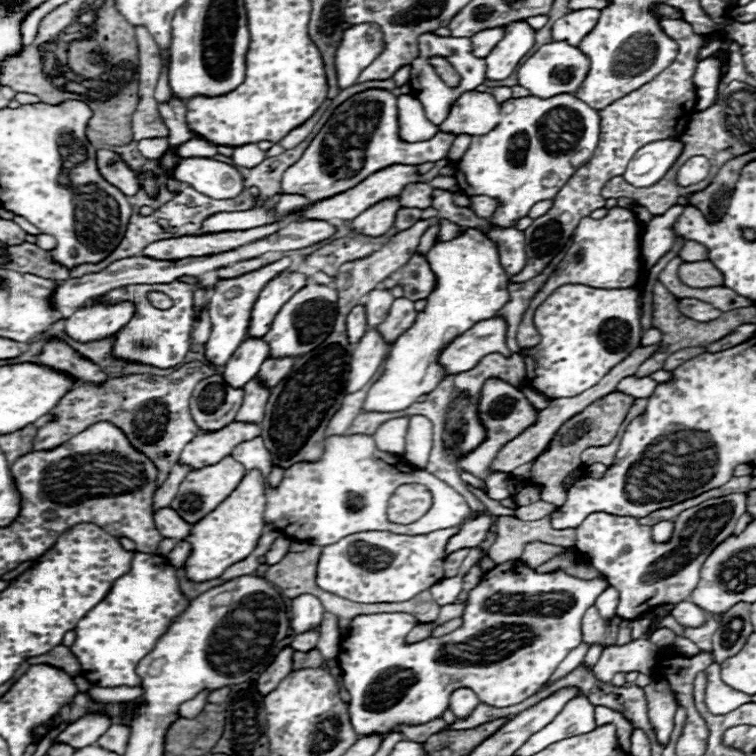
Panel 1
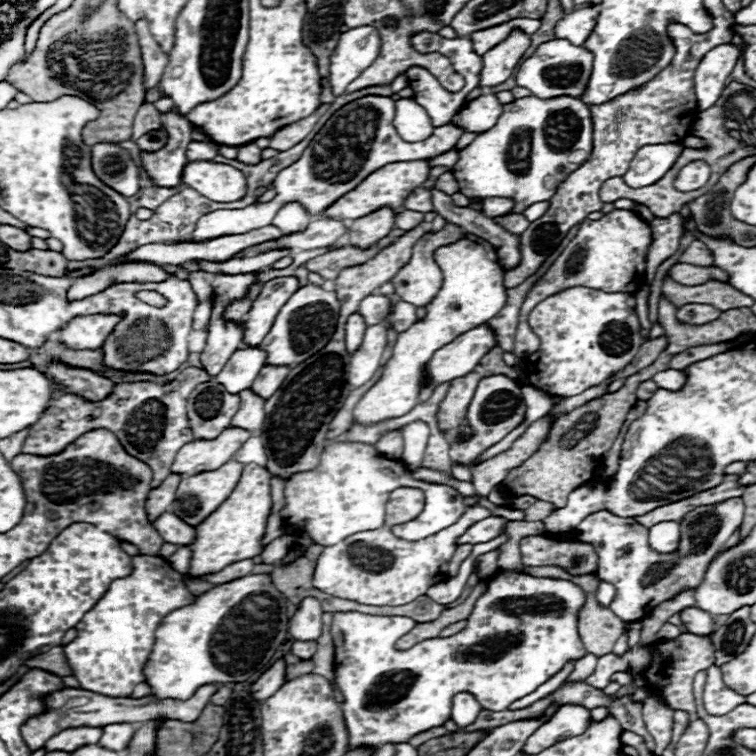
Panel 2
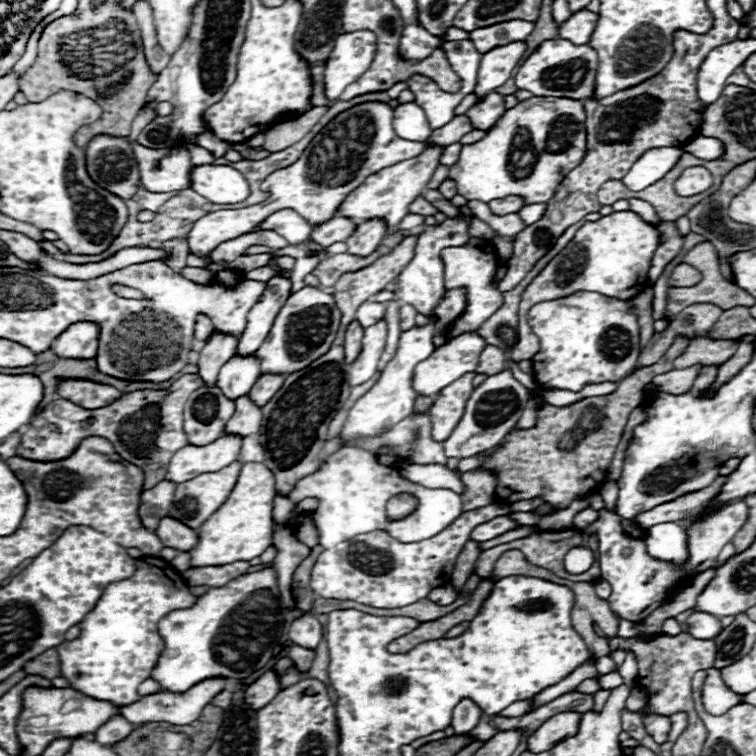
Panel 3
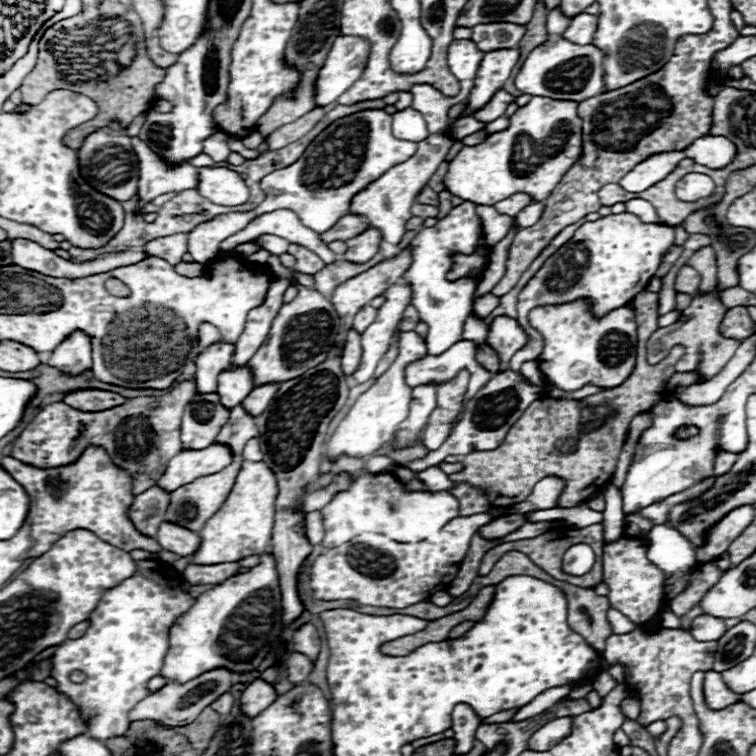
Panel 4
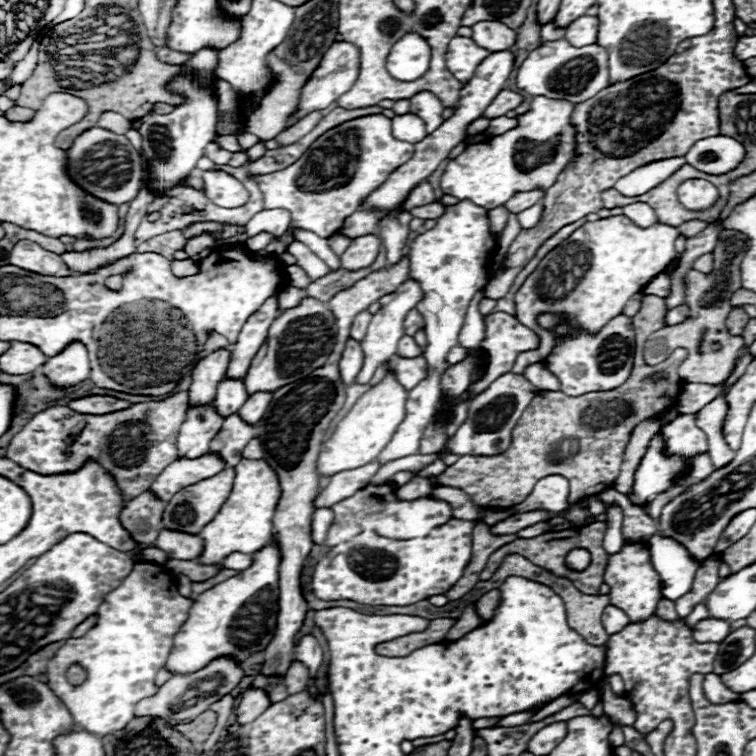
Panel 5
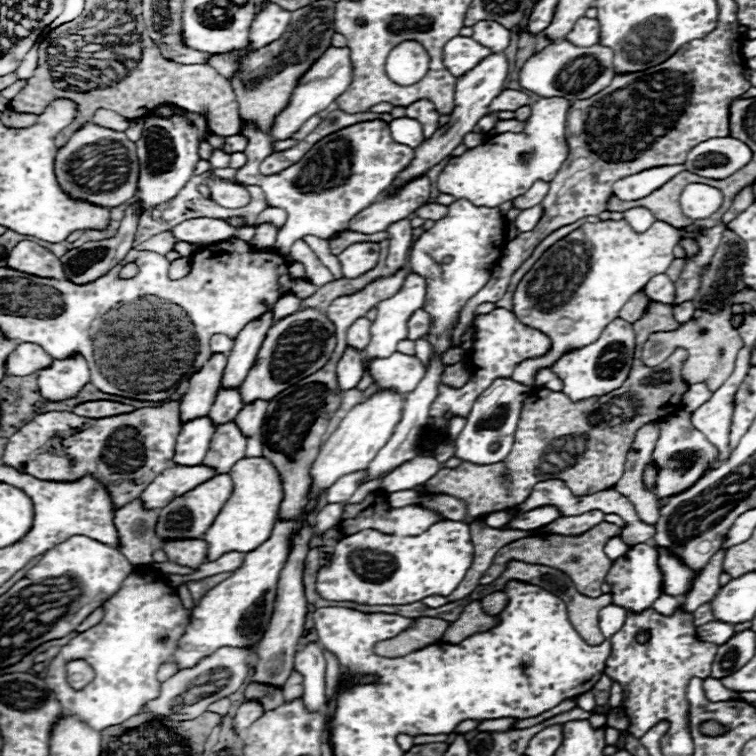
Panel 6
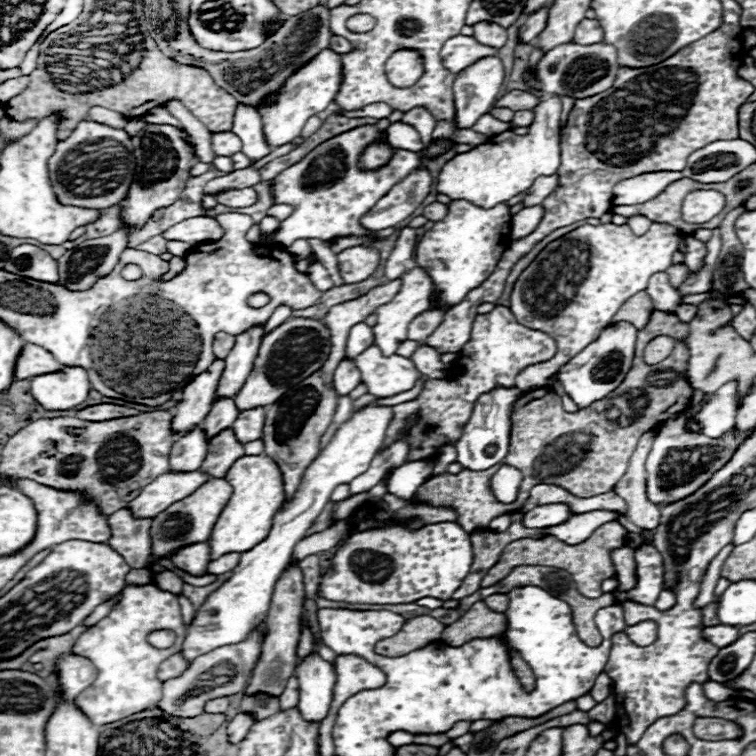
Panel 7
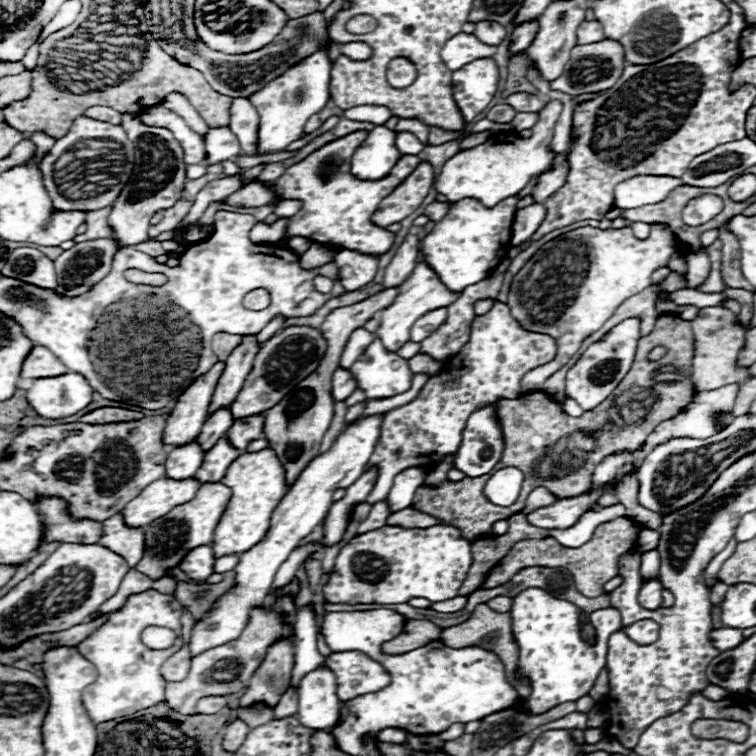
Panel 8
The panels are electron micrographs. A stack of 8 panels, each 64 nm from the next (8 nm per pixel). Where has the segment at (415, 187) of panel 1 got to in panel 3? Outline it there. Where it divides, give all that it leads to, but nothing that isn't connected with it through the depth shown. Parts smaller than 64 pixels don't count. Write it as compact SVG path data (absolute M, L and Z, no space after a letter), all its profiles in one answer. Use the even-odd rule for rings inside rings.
M420 196L418 200L414 200L414 204L410 204L410 212L422 214L422 216L434 216L438 210L428 200L424 200L424 196Z

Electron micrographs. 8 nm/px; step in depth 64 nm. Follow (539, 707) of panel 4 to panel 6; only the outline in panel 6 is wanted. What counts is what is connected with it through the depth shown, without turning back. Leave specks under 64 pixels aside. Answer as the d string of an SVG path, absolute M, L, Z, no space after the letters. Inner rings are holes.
M496 718L496 720L484 720L480 722L478 730L508 730L512 728L516 718Z

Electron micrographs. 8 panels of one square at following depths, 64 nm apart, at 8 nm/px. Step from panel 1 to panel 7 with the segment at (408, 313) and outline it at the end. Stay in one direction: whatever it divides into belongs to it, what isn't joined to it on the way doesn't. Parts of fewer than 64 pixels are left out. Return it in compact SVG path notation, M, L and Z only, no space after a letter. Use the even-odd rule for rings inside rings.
M430 310L430 312L422 312L418 314L412 322L410 322L410 328L408 328L408 340L414 340L414 342L424 342L438 326L440 322L444 320L444 314L438 310Z

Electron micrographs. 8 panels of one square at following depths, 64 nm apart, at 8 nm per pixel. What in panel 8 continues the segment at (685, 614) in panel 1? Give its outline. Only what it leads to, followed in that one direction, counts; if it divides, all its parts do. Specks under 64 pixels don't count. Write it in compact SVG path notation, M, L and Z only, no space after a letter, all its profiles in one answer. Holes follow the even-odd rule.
M714 628L714 630L710 630L710 640L712 640L712 644L720 650L720 652L724 652L724 650L732 650L732 648L736 648L742 640L744 640L744 636L742 636L742 630L738 630L738 628Z

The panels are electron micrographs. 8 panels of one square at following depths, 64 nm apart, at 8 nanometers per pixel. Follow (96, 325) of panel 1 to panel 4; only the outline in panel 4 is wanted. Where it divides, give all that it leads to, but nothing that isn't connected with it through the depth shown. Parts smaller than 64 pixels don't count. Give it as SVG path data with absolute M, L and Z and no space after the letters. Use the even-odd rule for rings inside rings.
M74 332L74 336L68 336L66 340L62 340L64 344L58 346L52 354L48 364L62 368L66 372L82 372L86 368L92 366L92 344L90 344L90 336L86 336L84 332Z

